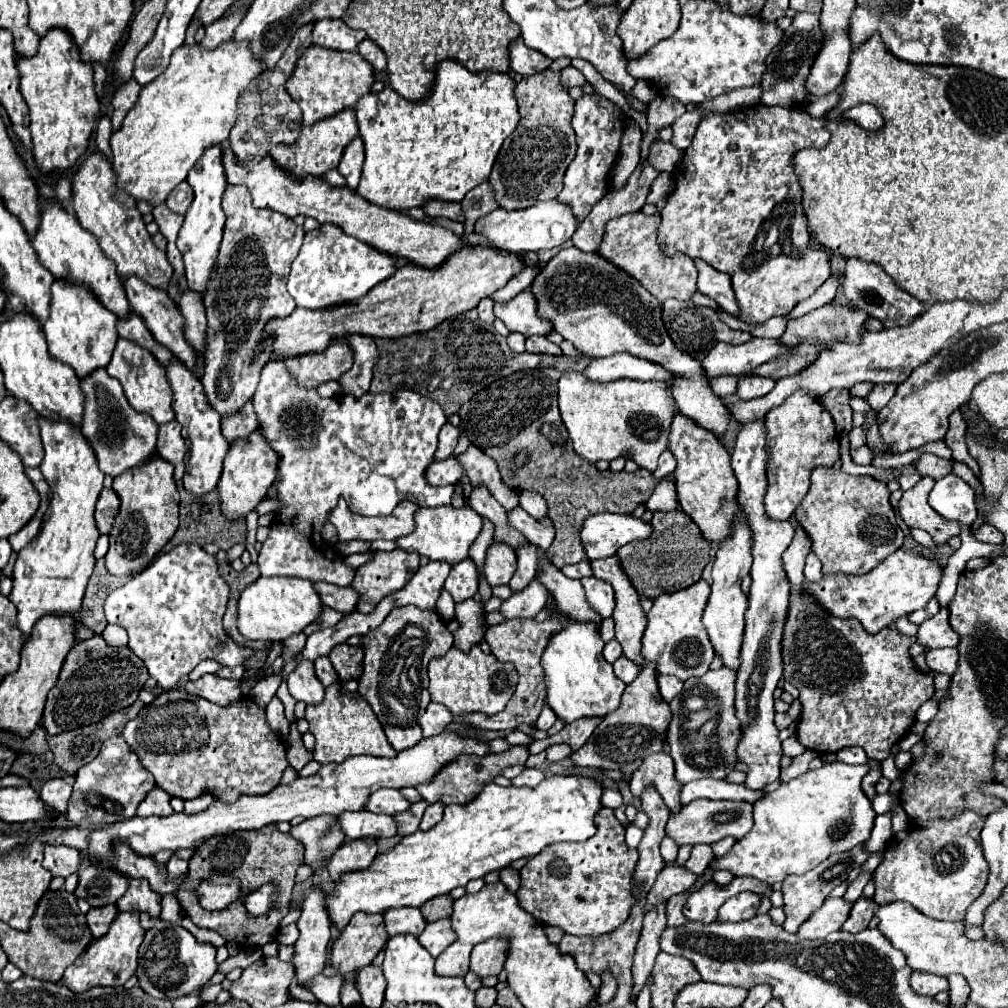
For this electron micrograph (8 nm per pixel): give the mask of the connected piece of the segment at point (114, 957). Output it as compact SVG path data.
M119 912L113 926L109 926L109 932L97 940L91 942L91 946L81 954L63 974L61 984L67 984L73 992L85 992L91 986L123 986L137 968L137 948L143 942L145 930L141 928L137 914L125 914Z

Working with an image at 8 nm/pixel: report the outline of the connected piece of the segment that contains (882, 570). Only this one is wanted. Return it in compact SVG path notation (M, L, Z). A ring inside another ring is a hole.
M897 550L887 556L877 570L863 576L851 574L827 574L819 582L803 582L803 590L813 594L823 608L839 618L857 618L871 634L891 626L899 616L907 616L923 608L937 592L943 578L943 568L935 556L923 556L917 550Z

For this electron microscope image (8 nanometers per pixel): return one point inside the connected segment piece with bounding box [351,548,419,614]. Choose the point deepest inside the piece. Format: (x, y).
(386, 572)

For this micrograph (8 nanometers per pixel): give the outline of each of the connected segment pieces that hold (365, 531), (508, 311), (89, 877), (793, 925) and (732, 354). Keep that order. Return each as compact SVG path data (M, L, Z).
M345 500L337 502L337 506L327 514L327 520L337 528L339 540L395 540L401 536L407 536L409 530L413 530L413 512L417 510L417 504L413 502L401 502L393 514L385 518L377 516L361 516L349 510Z
M521 292L517 294L515 298L511 298L509 302L495 302L495 316L499 320L505 322L505 326L511 330L511 332L521 332L523 336L545 336L549 330L551 330L551 324L543 318L537 316L537 302L533 298L531 292Z
M83 866L77 874L79 884L75 896L87 900L95 908L115 904L129 888L129 882L119 874L113 874L113 870L93 870L93 866Z
M857 844L853 850L841 852L841 854L833 854L829 856L825 862L821 862L817 868L801 874L801 876L789 876L783 880L783 898L785 898L785 924L783 928L787 932L797 932L797 928L811 916L813 910L817 910L824 903L827 894L835 888L837 882L845 880L845 870L847 866L861 866L863 862L869 860L869 852L865 850L863 844Z
M751 338L745 344L727 344L717 342L703 358L699 358L701 366L705 366L705 374L709 374L709 382L719 376L747 376L753 368L763 362L785 354L789 348L779 346L777 340Z

